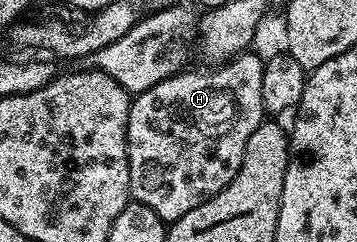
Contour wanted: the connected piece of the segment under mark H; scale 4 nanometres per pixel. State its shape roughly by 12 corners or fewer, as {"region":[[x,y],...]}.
{"region":[[262,55],[130,101],[128,197],[166,224],[227,188],[266,121]]}

